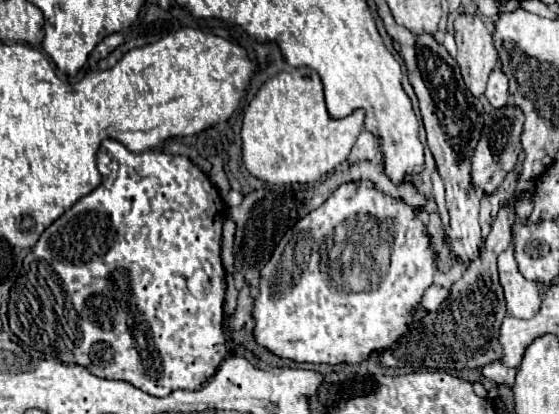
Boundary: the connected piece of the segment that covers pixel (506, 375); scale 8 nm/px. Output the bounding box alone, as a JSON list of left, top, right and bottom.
[481,361,517,385]

